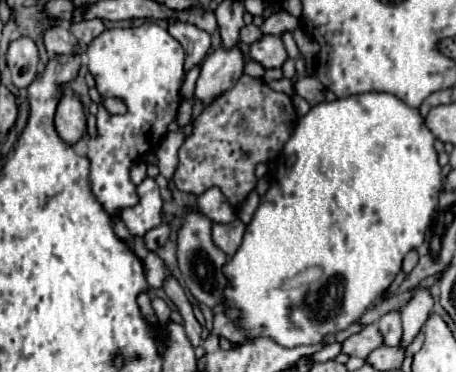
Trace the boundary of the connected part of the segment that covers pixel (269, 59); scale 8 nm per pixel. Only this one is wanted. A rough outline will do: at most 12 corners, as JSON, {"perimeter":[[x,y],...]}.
{"perimeter":[[264,35],[250,55],[266,69],[280,69],[288,59],[282,39]]}

